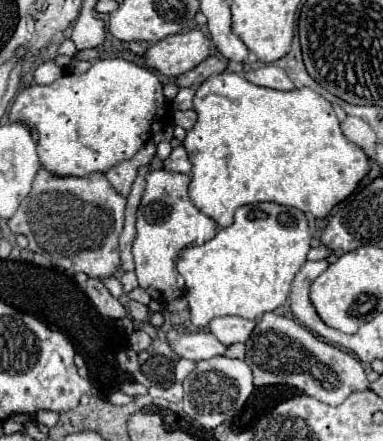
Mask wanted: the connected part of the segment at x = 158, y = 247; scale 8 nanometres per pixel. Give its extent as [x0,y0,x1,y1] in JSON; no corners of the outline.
[133,169,217,303]

